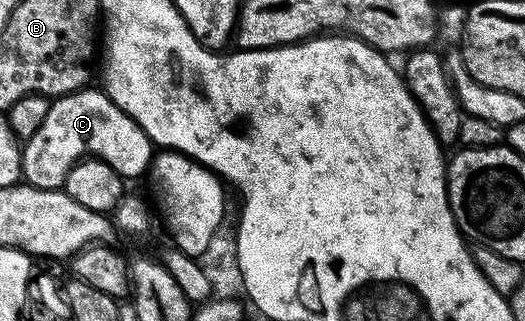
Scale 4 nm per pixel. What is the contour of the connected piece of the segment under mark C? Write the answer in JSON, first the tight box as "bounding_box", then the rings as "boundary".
{"bounding_box":[22,88,155,190],"boundary":[[[86,88],[60,95],[49,106],[42,127],[22,145],[22,179],[44,190],[62,189],[72,167],[85,157],[101,159],[125,180],[147,172],[155,147],[137,122],[110,100],[102,89]]]}

